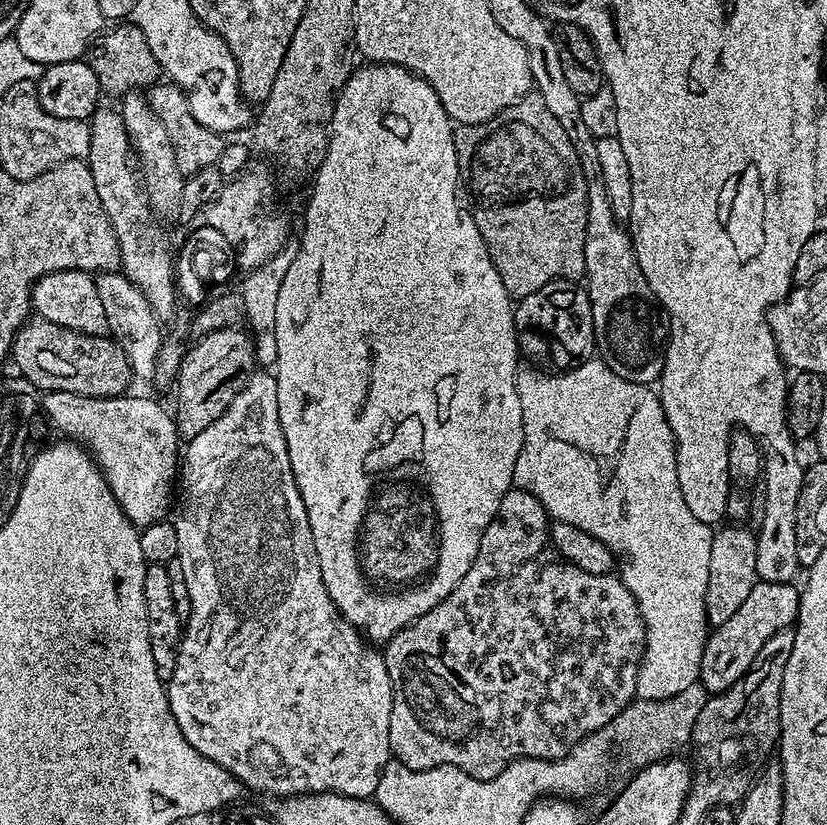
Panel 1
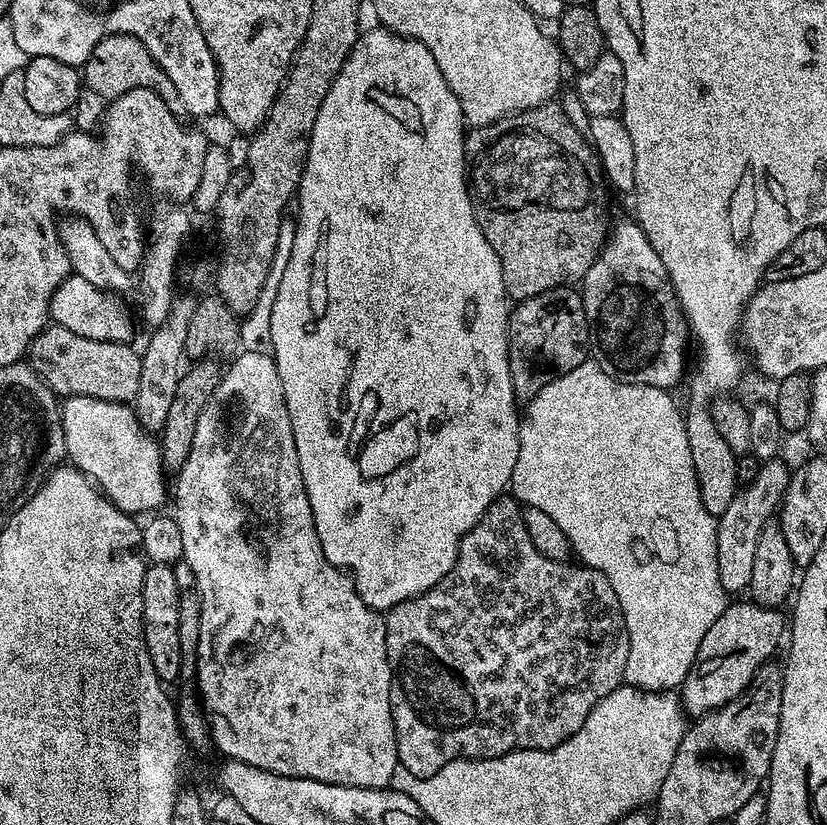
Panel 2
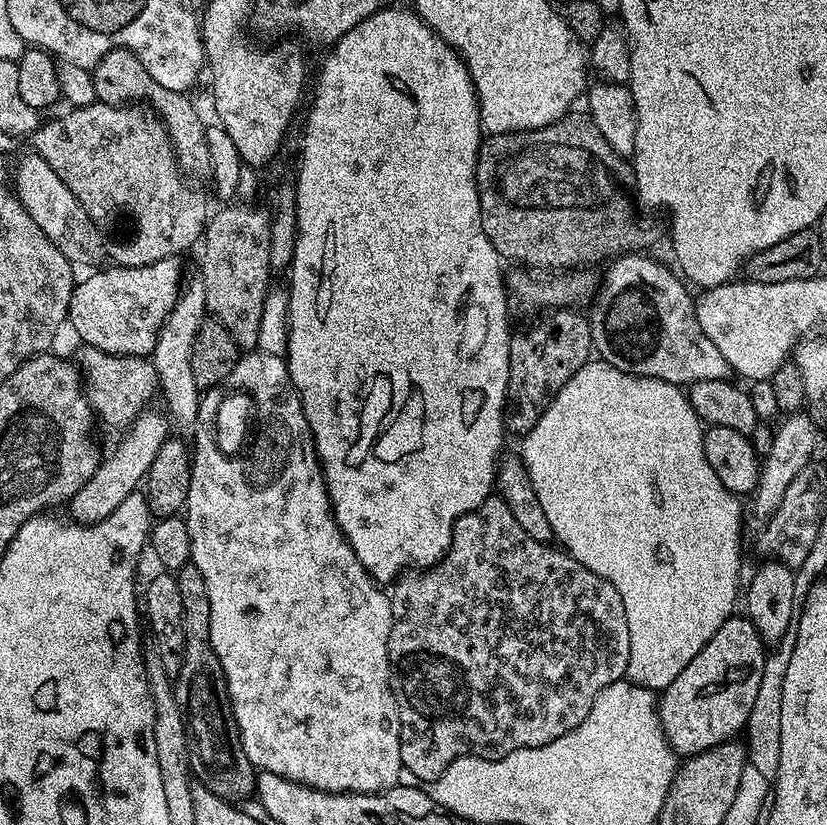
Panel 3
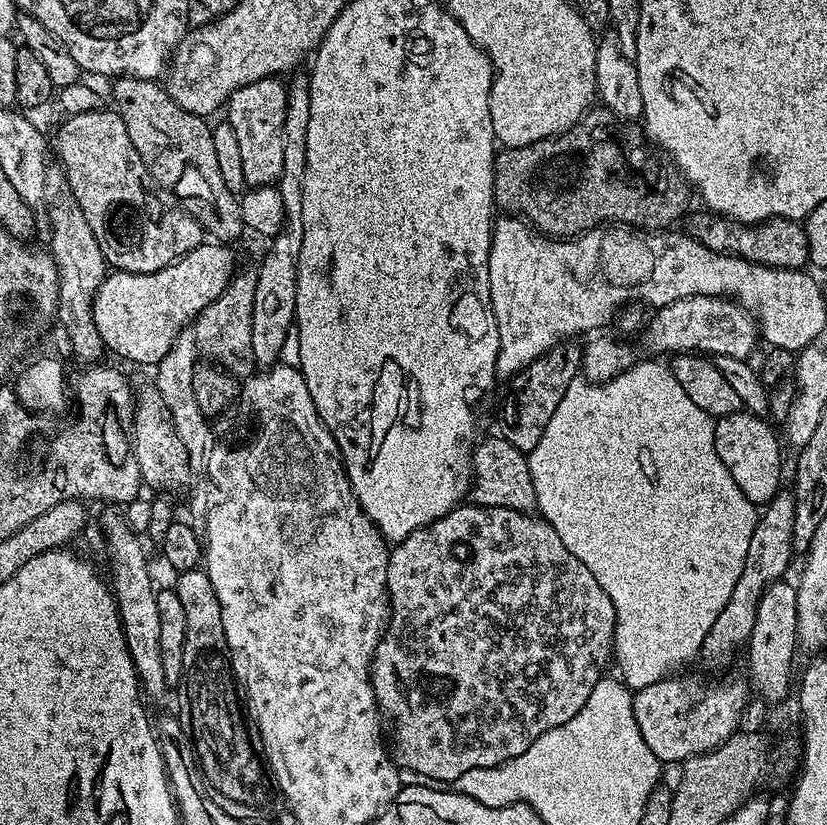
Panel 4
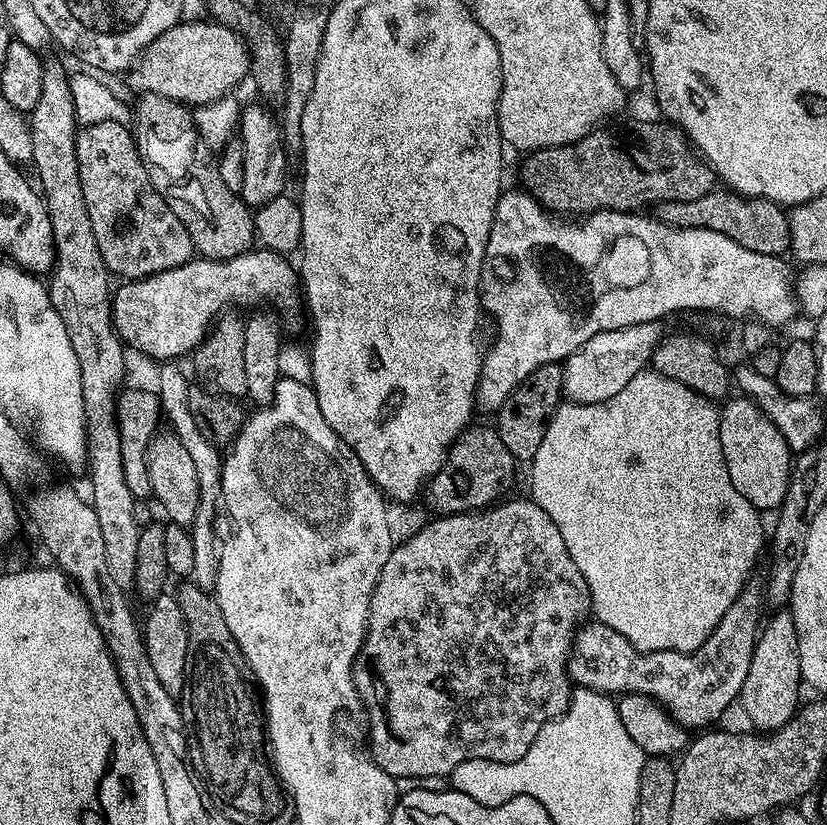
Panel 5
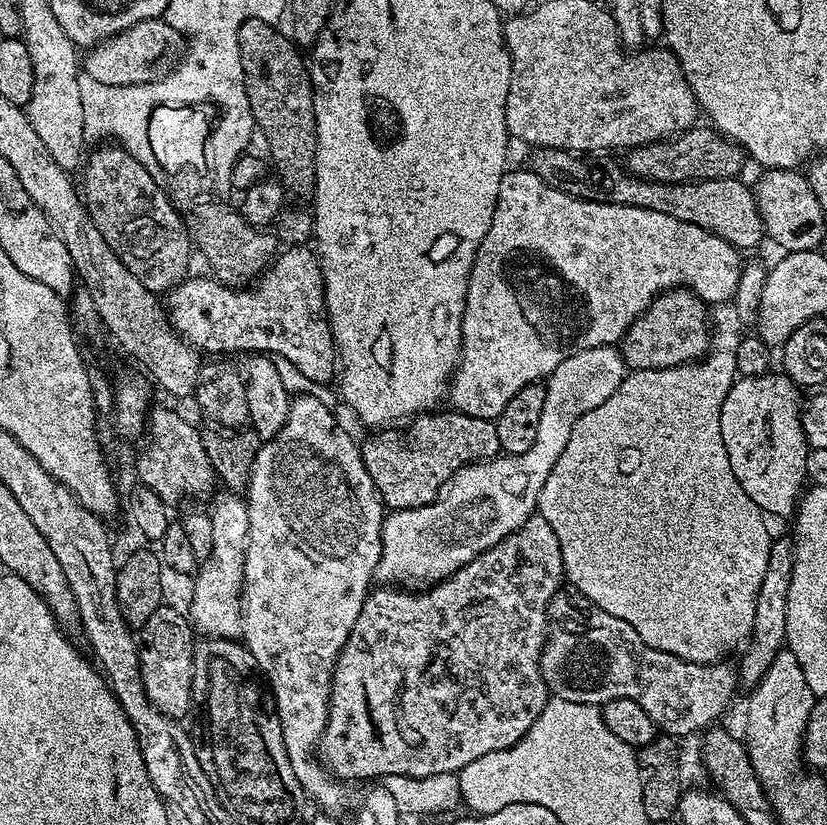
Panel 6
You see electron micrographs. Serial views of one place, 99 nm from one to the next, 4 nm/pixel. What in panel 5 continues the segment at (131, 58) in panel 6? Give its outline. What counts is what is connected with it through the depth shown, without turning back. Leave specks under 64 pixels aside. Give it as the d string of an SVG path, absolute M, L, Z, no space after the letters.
M192 18L187 22L181 22L170 30L158 34L158 38L150 42L150 46L140 53L138 59L126 72L128 84L136 91L136 94L153 92L171 100L178 100L185 106L193 106L192 104L207 106L223 99L231 93L228 91L243 76L245 79L249 75L249 52L245 37L235 27L205 20L204 18Z

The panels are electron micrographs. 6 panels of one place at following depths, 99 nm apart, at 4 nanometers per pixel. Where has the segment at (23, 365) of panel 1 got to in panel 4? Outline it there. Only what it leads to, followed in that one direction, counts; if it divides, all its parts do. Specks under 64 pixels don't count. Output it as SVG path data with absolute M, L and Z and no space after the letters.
M148 382L141 388L137 387L134 393L135 409L130 416L133 432L131 432L130 448L141 470L143 483L148 488L152 487L156 494L180 492L192 480L194 462L187 456L186 448L178 438L170 410L166 408L155 383Z

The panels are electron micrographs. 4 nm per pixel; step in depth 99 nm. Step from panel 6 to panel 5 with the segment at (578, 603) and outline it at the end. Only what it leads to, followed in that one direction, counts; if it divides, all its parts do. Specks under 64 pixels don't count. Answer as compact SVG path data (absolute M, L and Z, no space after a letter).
M755 582L745 584L706 642L702 642L700 648L691 650L673 650L663 646L655 650L641 650L618 634L618 630L599 622L589 623L581 627L573 639L568 679L573 685L580 687L581 684L592 692L633 692L649 696L664 705L669 716L681 728L707 729L715 725L712 723L731 704L737 703L746 674L750 674L750 658L762 627L760 611L765 608L764 588Z

